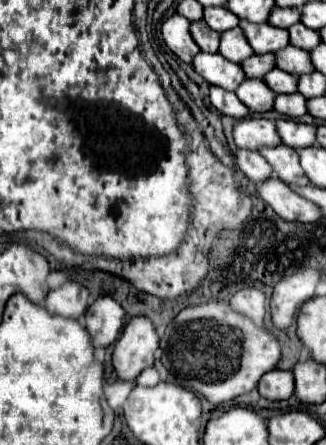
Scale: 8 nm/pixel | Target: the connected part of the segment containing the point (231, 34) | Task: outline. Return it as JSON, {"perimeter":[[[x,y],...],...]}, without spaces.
{"perimeter":[[[232,28],[222,34],[220,54],[230,62],[240,64],[244,58],[250,58],[254,54],[254,50],[248,44],[248,40],[244,38],[244,32],[240,28]]]}

